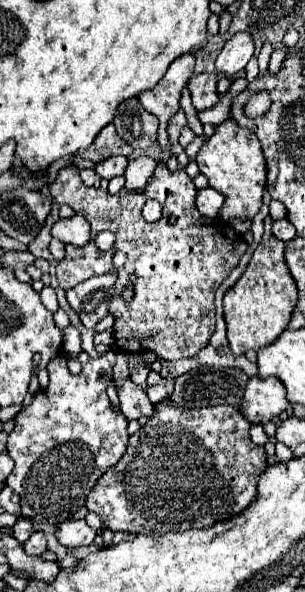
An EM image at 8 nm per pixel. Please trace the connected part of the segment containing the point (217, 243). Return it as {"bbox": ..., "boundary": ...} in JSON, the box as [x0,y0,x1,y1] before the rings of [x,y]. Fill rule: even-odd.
{"bbox":[50,164,248,360],"boundary":[[[158,164],[150,184],[146,186],[146,194],[132,194],[126,190],[108,194],[106,190],[84,186],[78,168],[70,166],[64,168],[50,186],[50,196],[56,204],[68,204],[76,214],[82,214],[92,224],[92,240],[88,244],[66,246],[66,256],[56,268],[60,288],[68,290],[92,276],[110,272],[114,252],[122,250],[128,260],[122,272],[118,270],[118,286],[110,304],[110,314],[114,316],[114,344],[132,354],[148,350],[158,354],[162,360],[196,356],[206,346],[216,326],[214,292],[238,266],[248,244],[230,224],[210,220],[196,210],[196,188],[192,178],[184,170],[170,172],[166,164]],[[148,198],[162,204],[162,218],[154,224],[142,218],[142,206]],[[170,216],[178,218],[176,224],[168,222]],[[102,230],[116,234],[116,244],[108,252],[102,252],[94,242]],[[132,272],[136,272],[138,278],[134,282],[134,296],[126,302],[122,298],[122,290],[126,288]]]}

